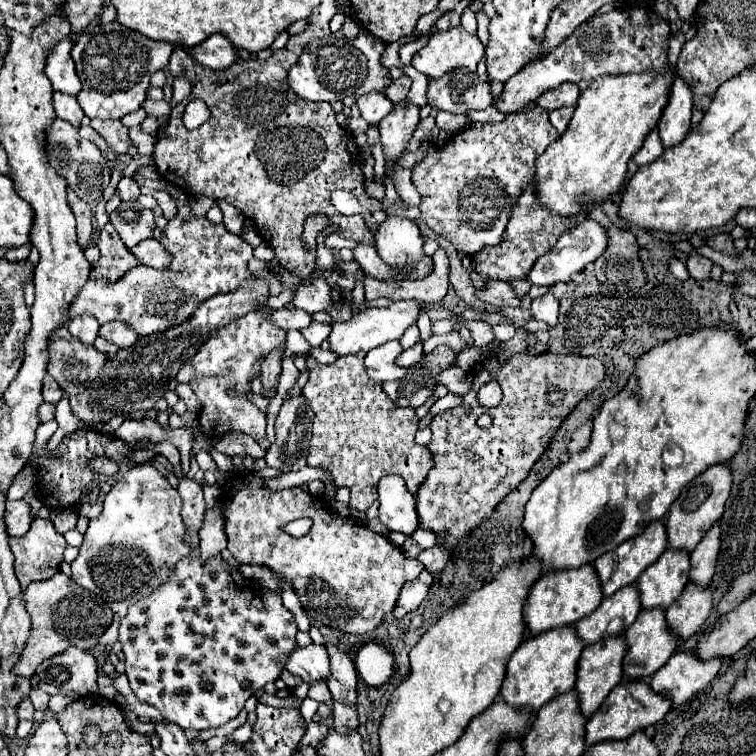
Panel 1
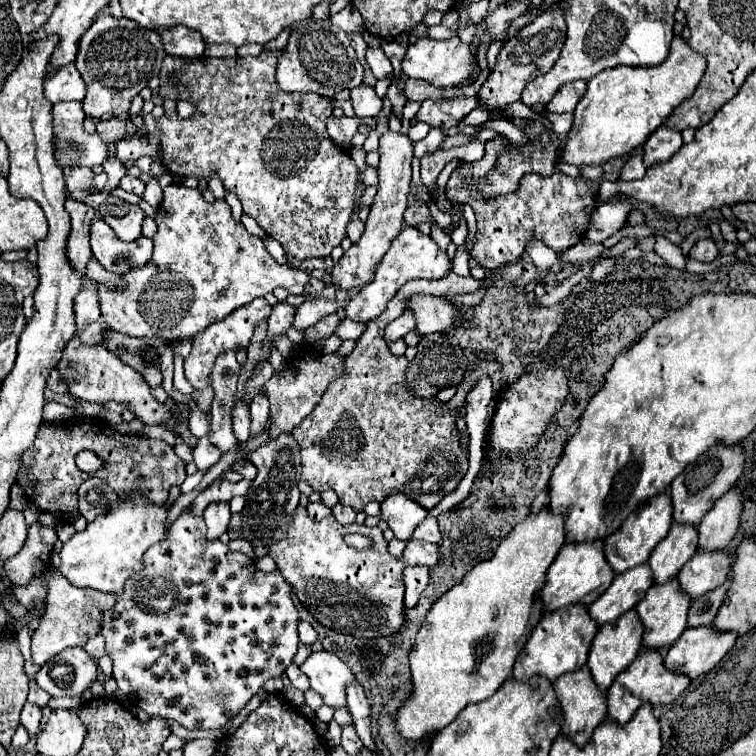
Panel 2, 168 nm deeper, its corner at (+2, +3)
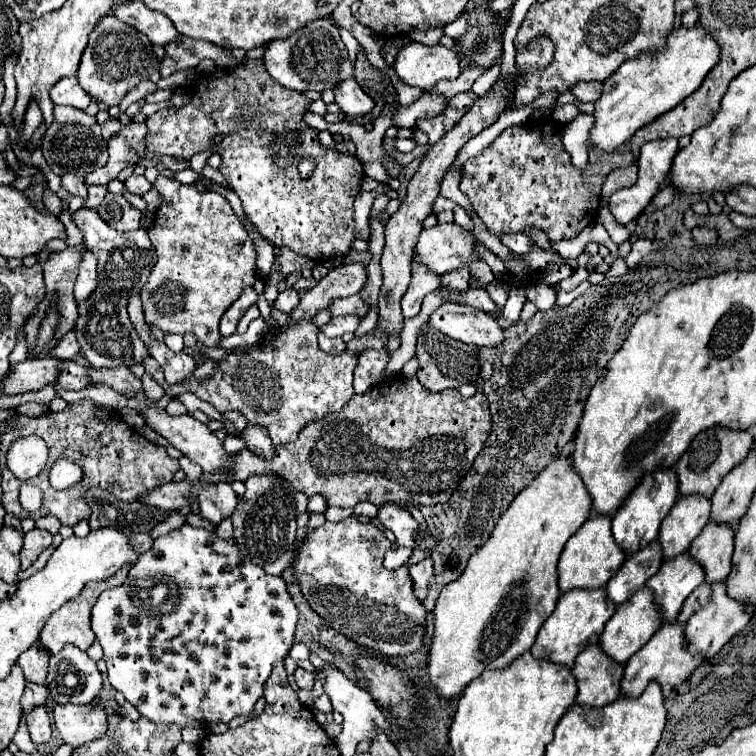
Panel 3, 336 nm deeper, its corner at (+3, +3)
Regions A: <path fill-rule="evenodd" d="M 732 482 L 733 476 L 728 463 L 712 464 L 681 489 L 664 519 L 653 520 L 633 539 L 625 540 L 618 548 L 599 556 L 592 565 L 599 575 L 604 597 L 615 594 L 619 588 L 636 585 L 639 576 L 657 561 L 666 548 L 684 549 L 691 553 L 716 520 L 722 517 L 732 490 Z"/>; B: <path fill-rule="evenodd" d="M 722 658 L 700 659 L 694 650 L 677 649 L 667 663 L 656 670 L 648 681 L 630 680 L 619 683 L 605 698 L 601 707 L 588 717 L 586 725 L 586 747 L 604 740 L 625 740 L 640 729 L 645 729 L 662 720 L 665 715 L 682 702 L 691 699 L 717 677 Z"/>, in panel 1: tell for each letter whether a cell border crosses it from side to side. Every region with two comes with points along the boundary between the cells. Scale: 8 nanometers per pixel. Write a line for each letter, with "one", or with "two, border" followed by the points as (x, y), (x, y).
A: two, border (664, 519), (663, 526), (666, 531), (668, 547)
B: two, border (648, 681), (655, 691), (666, 695), (671, 700), (673, 707)

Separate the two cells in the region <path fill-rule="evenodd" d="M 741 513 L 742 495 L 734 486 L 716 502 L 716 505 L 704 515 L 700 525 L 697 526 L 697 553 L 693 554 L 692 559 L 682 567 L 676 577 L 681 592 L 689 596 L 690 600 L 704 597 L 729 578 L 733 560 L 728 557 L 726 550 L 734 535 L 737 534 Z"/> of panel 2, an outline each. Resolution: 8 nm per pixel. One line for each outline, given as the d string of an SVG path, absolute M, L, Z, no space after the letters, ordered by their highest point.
M734 486L716 502L697 526L697 550L710 553L727 550L737 534L741 513L742 495Z
M698 551L677 574L681 592L690 600L704 597L729 578L733 560L724 551Z

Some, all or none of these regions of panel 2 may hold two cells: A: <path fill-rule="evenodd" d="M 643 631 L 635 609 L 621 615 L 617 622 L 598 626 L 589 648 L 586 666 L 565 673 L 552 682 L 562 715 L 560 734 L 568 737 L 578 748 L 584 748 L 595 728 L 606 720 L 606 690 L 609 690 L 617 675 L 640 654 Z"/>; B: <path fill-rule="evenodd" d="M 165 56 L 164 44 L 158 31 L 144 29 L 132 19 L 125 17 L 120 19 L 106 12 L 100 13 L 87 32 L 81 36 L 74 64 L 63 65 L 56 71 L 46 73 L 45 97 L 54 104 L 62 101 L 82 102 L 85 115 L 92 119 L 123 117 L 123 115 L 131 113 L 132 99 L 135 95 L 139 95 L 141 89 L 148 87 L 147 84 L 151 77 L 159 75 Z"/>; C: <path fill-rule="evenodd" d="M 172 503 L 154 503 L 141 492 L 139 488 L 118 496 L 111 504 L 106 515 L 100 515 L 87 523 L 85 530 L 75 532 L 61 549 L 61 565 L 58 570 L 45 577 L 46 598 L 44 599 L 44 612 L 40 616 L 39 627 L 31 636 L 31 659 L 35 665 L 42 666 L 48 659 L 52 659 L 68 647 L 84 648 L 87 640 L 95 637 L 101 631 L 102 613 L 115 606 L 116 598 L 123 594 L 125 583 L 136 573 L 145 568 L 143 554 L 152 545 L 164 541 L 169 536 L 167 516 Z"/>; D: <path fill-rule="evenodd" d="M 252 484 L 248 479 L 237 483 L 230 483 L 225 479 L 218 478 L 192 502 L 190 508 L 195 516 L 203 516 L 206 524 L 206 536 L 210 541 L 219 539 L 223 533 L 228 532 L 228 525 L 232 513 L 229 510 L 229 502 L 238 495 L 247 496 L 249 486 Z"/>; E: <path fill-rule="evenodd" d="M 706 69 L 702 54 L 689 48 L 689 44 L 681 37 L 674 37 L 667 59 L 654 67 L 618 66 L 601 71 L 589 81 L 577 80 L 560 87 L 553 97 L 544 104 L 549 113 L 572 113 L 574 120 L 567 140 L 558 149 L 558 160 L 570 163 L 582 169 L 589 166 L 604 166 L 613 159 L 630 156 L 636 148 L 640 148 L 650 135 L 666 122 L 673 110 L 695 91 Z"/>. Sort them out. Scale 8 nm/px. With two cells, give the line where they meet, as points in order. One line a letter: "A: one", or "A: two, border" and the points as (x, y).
A: two, border (586, 666), (594, 683), (605, 692)
B: two, border (74, 64), (85, 85), (85, 94), (82, 101)
C: two, border (58, 569), (75, 586), (95, 588), (103, 592), (111, 592), (117, 596)
D: two, border (227, 501), (213, 500), (204, 509), (202, 515)
E: two, border (587, 81), (583, 96), (576, 103), (574, 111)

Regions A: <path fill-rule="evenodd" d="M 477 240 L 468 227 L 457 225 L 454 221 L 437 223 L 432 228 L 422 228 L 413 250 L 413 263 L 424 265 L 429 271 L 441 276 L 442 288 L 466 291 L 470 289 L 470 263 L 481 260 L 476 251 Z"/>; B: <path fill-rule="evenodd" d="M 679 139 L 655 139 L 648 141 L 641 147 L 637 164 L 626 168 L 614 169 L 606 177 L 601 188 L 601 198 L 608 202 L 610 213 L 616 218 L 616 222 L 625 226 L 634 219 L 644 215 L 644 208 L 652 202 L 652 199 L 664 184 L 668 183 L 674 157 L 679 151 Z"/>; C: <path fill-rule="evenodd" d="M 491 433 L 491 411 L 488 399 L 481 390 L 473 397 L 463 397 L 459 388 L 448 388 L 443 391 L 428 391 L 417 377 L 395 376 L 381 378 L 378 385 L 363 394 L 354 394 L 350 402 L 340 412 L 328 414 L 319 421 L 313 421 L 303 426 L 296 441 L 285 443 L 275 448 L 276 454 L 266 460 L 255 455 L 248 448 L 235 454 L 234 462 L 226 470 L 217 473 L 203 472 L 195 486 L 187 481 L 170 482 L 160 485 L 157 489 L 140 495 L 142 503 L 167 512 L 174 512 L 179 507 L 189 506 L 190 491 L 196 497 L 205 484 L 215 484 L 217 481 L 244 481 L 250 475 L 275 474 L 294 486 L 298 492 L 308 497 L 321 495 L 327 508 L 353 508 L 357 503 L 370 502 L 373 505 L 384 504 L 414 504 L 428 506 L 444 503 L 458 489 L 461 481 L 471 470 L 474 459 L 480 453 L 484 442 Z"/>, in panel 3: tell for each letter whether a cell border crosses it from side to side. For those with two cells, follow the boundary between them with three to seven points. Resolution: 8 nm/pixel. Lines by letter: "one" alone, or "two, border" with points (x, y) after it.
A: two, border (468, 266), (454, 268), (440, 275)
B: two, border (637, 164), (637, 179), (630, 186), (616, 190), (606, 200)
C: one

